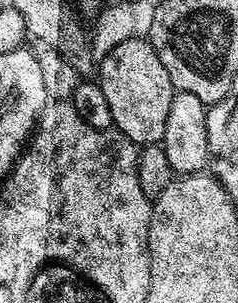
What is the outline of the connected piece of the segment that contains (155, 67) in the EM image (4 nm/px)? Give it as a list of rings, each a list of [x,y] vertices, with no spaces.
[[[148,38],[123,41],[100,60],[99,73],[100,69],[99,82],[111,108],[113,127],[132,143],[160,143],[167,129],[167,113],[171,113],[175,88]]]

